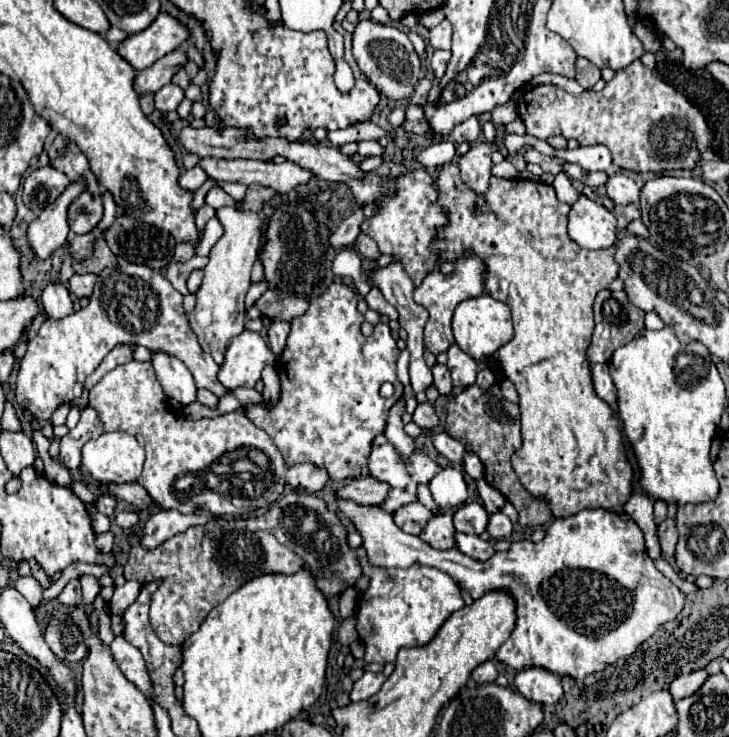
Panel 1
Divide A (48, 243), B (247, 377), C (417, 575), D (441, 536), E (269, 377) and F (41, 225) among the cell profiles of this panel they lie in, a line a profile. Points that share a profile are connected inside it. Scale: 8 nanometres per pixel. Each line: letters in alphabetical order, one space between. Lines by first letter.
A F
B
C
D
E

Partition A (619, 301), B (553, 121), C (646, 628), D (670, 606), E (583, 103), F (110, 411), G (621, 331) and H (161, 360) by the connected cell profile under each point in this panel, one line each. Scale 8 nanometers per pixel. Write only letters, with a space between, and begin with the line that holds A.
A G
B E
C D
F
H

